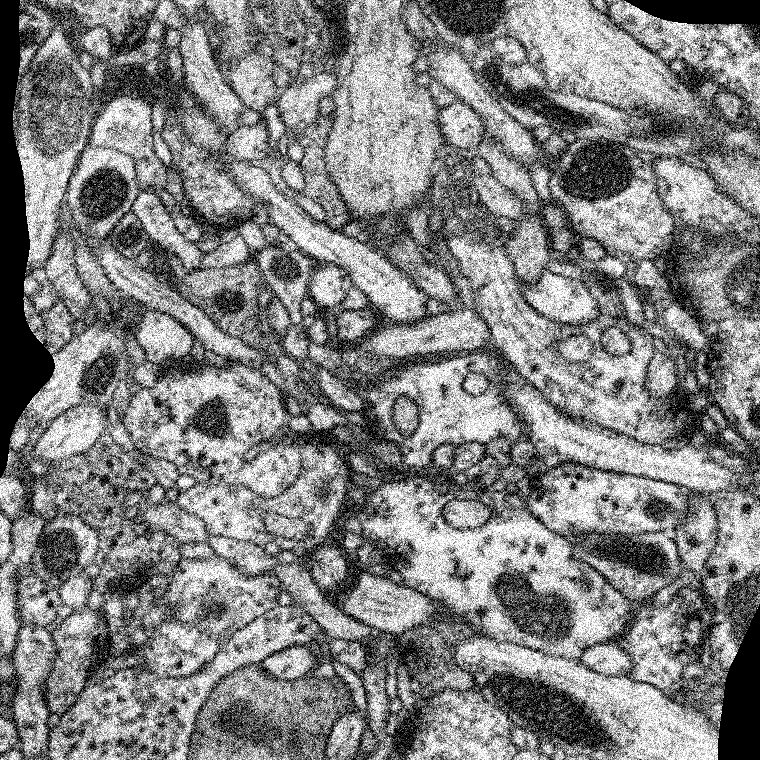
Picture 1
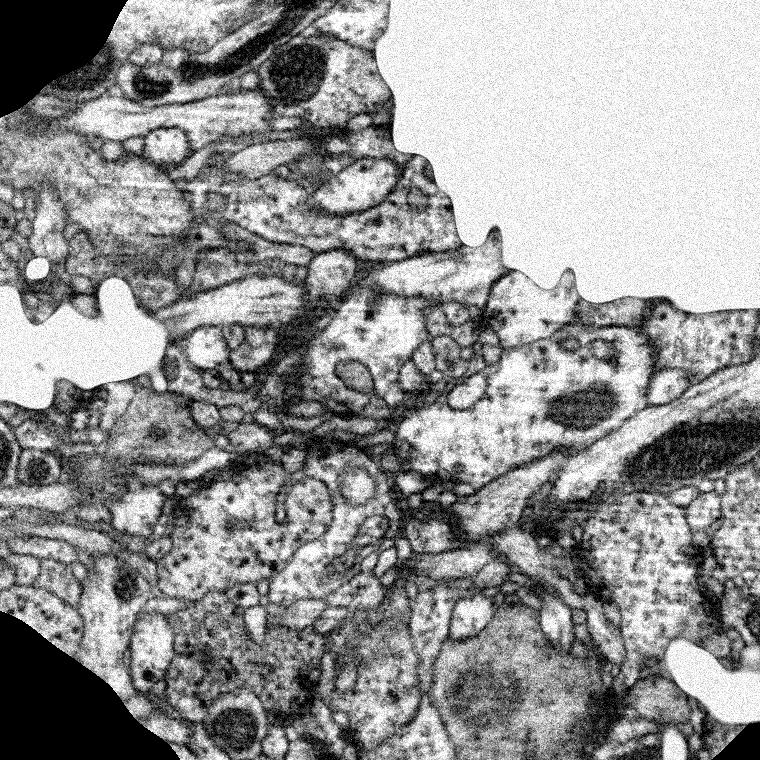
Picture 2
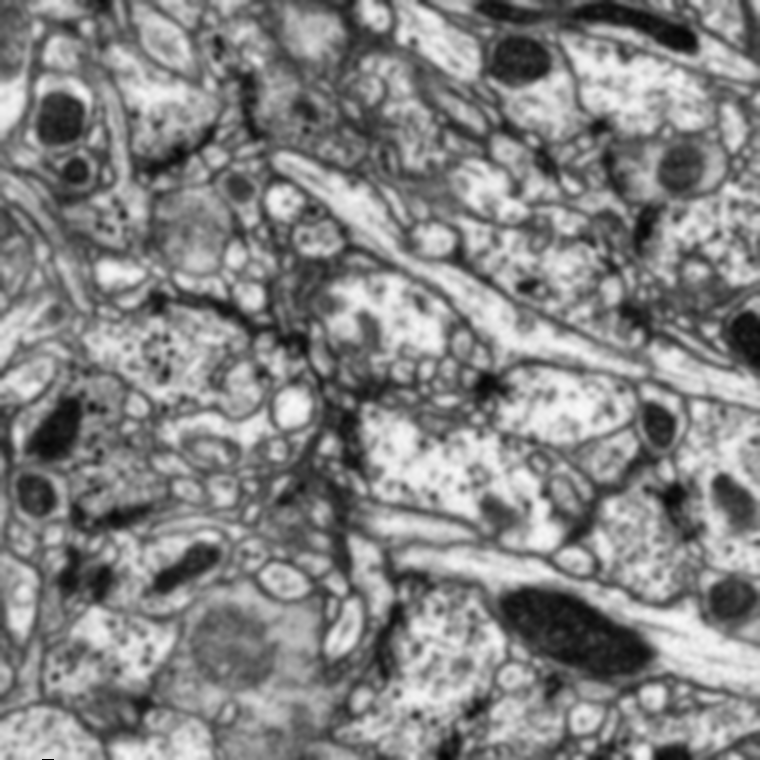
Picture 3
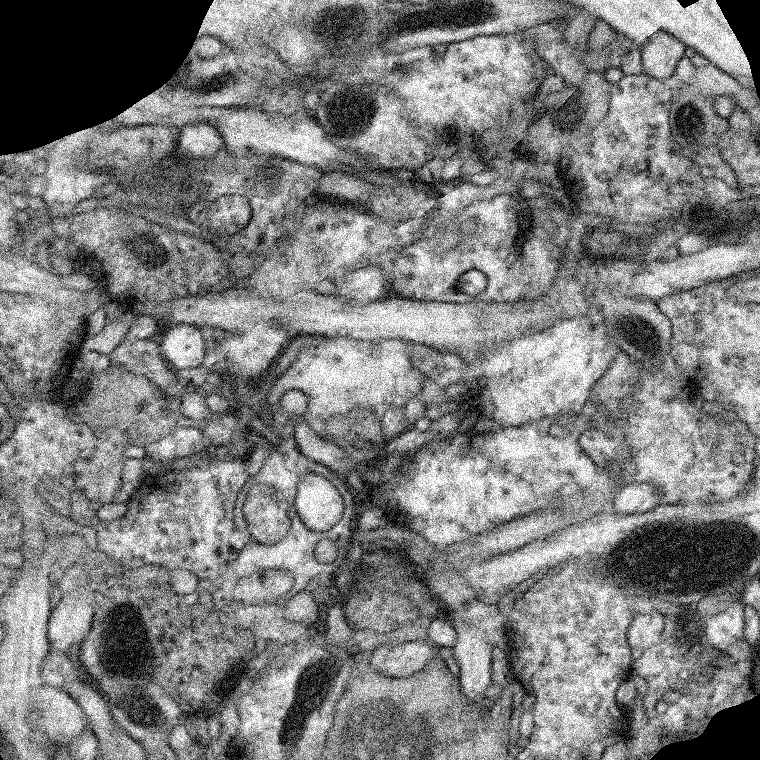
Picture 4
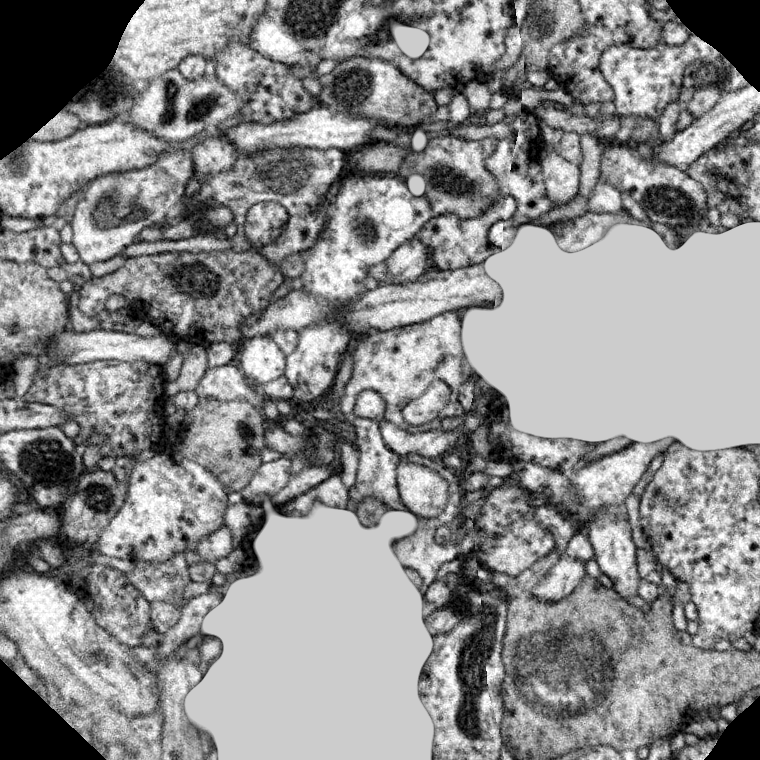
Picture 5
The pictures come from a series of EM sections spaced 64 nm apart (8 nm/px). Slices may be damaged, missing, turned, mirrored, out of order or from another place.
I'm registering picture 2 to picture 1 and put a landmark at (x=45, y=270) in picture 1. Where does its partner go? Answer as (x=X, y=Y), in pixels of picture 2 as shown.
(x=10, y=551)

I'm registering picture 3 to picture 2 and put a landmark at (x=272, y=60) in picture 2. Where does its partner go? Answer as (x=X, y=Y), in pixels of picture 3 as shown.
(x=512, y=32)

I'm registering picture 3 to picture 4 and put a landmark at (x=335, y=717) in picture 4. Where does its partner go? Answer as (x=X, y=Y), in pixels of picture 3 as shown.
(x=201, y=601)

